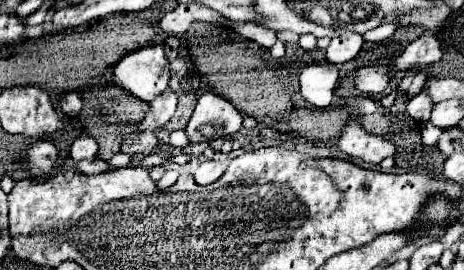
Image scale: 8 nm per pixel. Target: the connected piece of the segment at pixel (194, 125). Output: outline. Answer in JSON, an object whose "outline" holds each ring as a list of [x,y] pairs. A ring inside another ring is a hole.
{"outline":[[[202,93],[186,127],[186,133],[192,141],[198,141],[194,137],[228,137],[238,133],[240,129],[242,115],[230,101],[214,93]]]}

